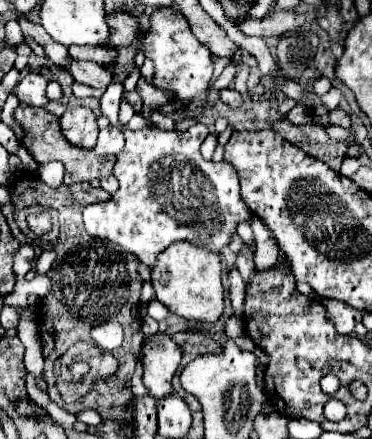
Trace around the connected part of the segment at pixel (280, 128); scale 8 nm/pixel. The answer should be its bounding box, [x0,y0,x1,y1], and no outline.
[273,119,349,171]

